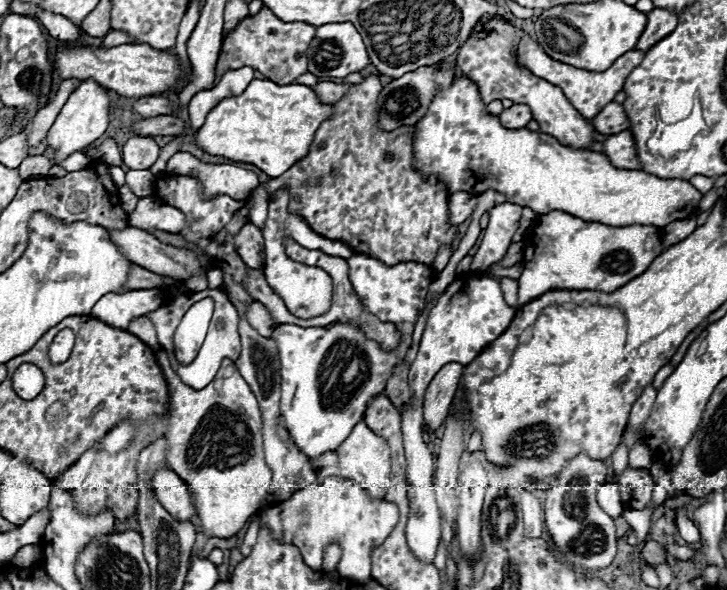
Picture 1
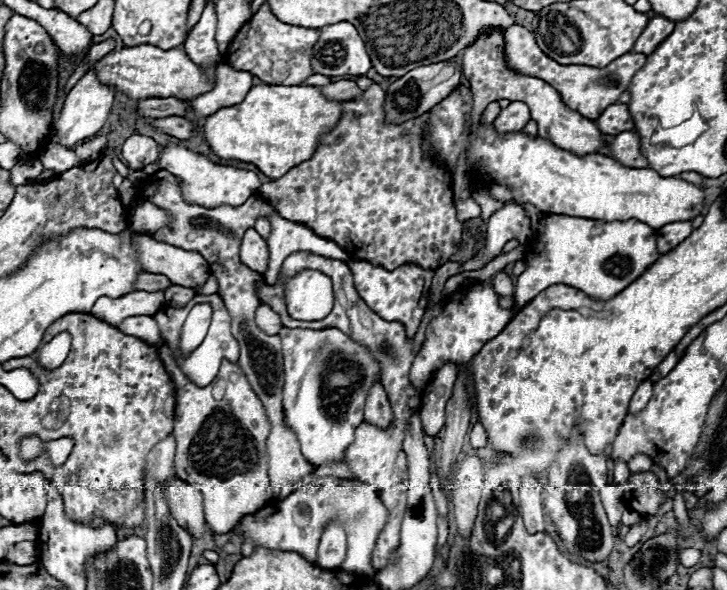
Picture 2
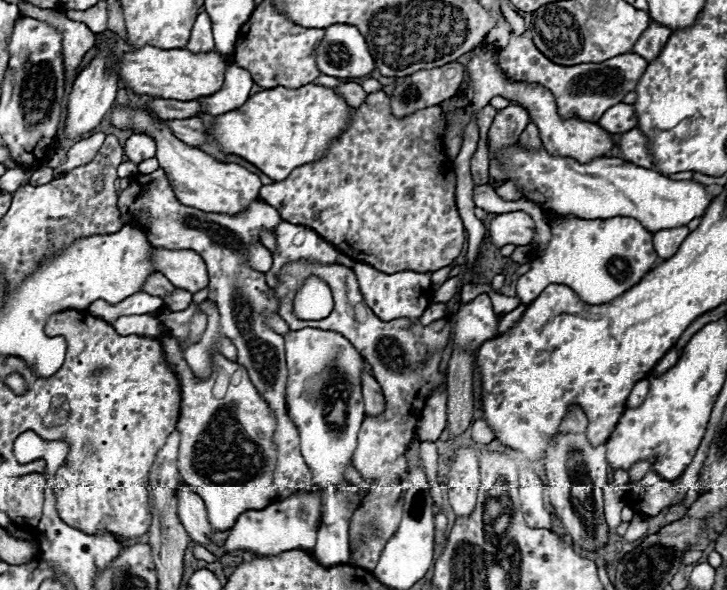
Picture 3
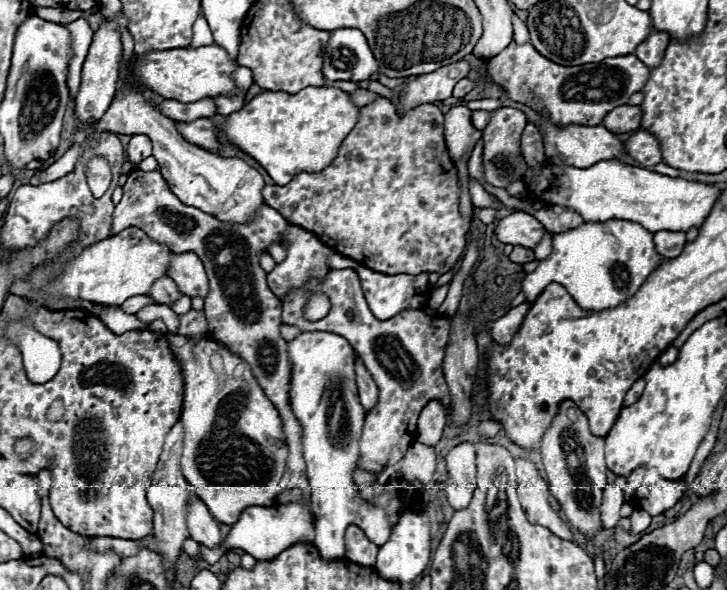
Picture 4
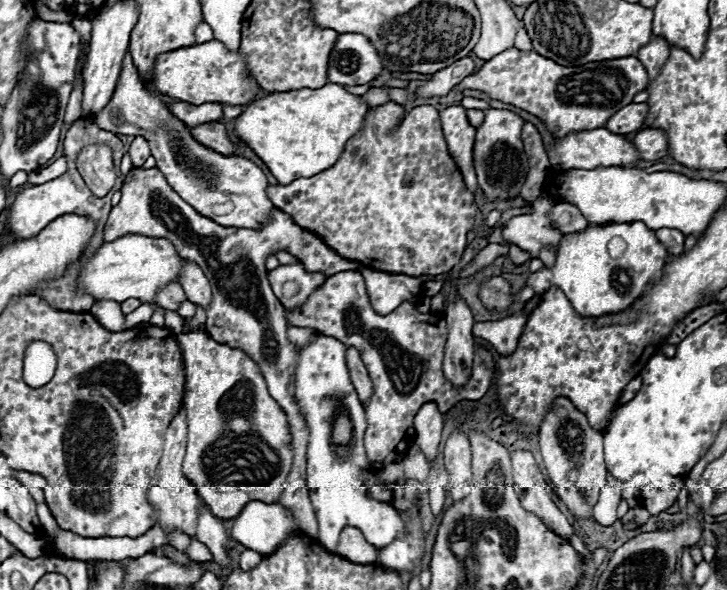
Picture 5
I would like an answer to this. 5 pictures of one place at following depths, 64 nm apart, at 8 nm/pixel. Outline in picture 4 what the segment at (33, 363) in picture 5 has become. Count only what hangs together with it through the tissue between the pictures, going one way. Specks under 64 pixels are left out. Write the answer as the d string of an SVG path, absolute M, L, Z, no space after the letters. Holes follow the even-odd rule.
M24 320L12 322L6 328L6 336L22 350L26 376L34 384L44 384L54 378L60 368L60 348L36 334Z

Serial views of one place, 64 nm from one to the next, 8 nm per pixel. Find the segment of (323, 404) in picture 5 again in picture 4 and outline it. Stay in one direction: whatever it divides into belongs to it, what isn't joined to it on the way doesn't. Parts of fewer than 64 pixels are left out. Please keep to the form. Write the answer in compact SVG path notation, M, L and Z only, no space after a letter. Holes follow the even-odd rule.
M320 330L304 332L288 342L288 348L292 362L290 400L304 430L304 458L308 464L312 512L316 518L314 544L324 560L344 558L344 530L354 524L366 532L368 540L382 546L388 542L394 524L386 510L366 502L352 482L352 472L358 468L358 442L366 416L354 384L354 350L340 336ZM336 434L346 434L346 440L336 440Z

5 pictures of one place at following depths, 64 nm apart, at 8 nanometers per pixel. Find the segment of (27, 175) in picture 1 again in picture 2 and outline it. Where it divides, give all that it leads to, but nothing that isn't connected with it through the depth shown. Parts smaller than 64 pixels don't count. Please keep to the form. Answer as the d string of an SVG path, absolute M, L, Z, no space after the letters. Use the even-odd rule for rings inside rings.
M40 160L18 162L18 164L10 170L10 184L12 184L12 186L28 184L28 182L36 180L42 170L44 170L44 168L42 168L42 162L40 162Z

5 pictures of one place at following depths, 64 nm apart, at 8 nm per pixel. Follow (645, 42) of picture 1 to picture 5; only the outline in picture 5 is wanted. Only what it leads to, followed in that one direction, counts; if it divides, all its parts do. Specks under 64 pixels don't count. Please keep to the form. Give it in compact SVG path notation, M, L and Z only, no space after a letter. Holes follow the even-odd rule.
M652 38L644 48L640 48L640 50L636 52L636 58L638 58L638 60L644 64L644 68L646 68L648 82L652 82L652 80L660 74L662 66L664 66L666 60L668 60L668 54L670 54L670 46L668 46L666 40L662 40L662 38Z

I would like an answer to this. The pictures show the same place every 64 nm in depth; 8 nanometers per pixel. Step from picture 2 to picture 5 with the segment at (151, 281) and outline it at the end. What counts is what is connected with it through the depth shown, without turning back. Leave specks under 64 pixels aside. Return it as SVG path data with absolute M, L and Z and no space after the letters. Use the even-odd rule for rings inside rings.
M168 284L166 288L162 288L162 292L158 292L156 300L158 300L158 304L162 308L176 312L180 308L180 304L186 302L188 298L186 298L186 294L184 294L184 290L182 290L180 284Z

